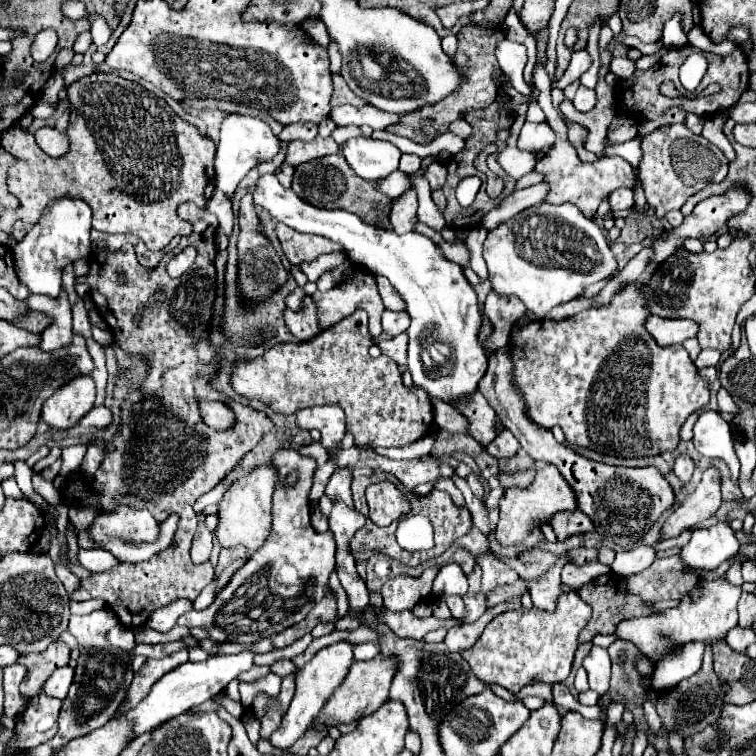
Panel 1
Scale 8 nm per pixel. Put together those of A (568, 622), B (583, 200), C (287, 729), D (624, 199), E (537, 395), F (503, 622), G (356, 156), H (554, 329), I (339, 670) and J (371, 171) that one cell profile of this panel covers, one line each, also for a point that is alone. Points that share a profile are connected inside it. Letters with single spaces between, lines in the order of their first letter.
A F
B
C I
D
E H
G J

